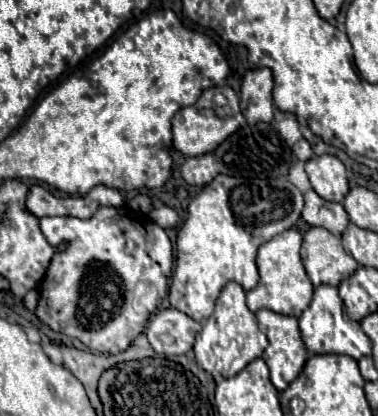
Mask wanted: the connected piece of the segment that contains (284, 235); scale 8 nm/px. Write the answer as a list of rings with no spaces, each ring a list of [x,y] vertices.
[[[289,228],[259,246],[257,268],[259,268],[261,280],[259,280],[257,288],[247,292],[247,306],[251,312],[267,308],[277,314],[299,318],[301,312],[309,306],[309,302],[313,298],[313,284],[301,264],[299,248],[301,248],[301,234],[295,228]]]

